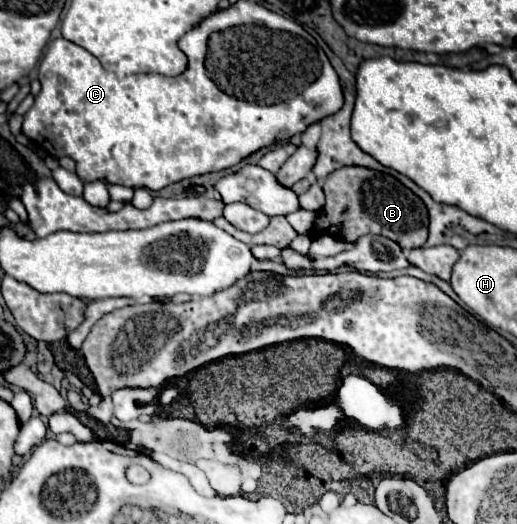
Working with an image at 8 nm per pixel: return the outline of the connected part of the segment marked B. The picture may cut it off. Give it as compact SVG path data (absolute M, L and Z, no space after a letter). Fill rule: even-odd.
M342 167L324 181L326 205L318 215L316 231L326 233L332 223L342 223L340 239L356 241L362 235L384 235L402 249L422 247L428 239L428 211L418 195L388 173L366 167Z

